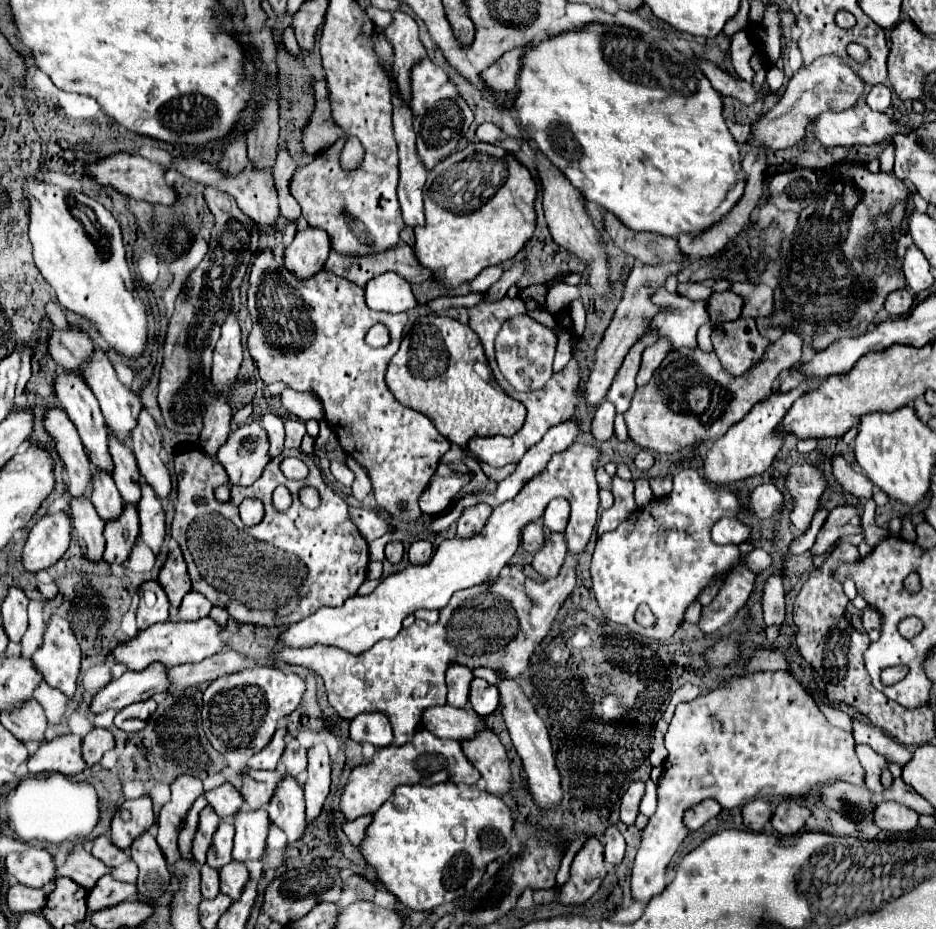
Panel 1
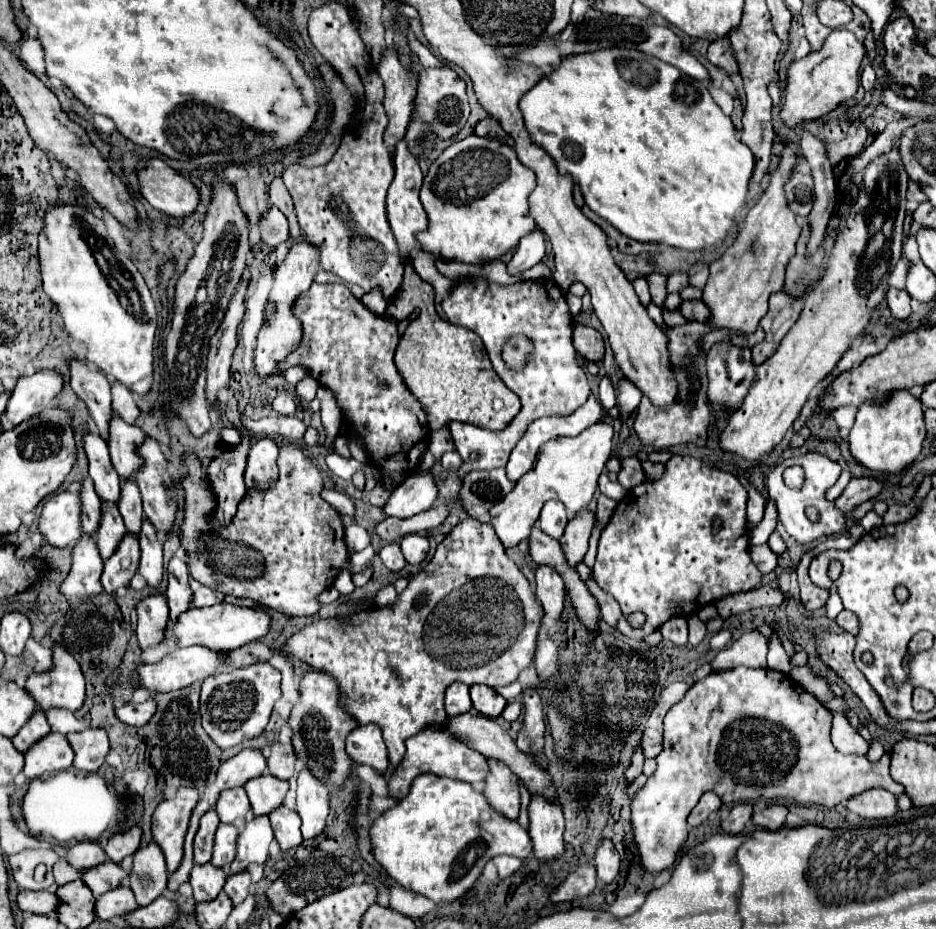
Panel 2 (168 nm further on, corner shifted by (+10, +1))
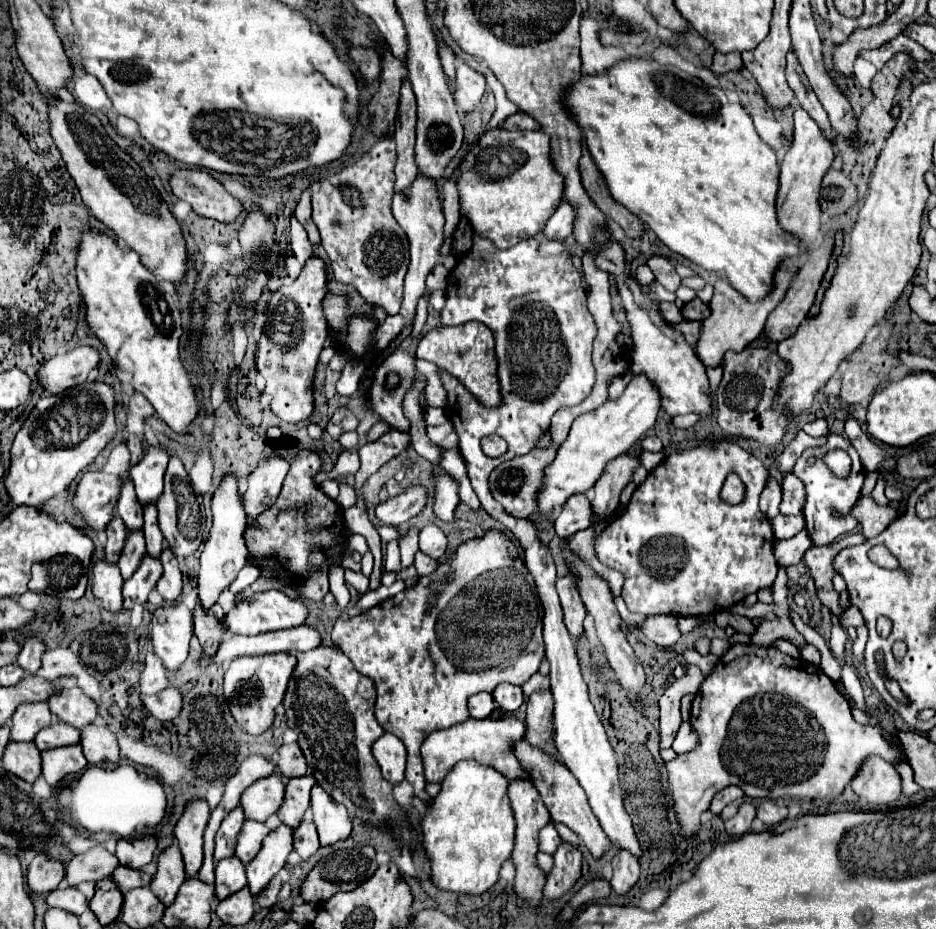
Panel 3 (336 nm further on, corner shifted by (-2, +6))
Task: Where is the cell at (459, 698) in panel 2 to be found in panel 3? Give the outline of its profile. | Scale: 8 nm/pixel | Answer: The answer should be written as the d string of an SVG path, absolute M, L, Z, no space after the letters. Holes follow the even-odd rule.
M477 692L469 698L469 714L471 718L477 718L477 720L483 720L487 718L491 712L495 710L495 700L491 694L487 692Z

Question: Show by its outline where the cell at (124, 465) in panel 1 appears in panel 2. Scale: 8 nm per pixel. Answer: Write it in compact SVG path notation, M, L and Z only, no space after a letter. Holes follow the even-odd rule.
M121 481L121 505L119 511L123 515L125 527L131 535L139 537L141 523L143 523L143 505L139 497L139 489L133 481Z

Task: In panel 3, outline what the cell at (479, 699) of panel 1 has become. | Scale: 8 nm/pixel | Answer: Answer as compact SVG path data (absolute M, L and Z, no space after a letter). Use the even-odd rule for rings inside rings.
M499 684L493 690L493 698L495 698L497 706L507 712L515 712L523 704L521 686L513 686L513 684Z

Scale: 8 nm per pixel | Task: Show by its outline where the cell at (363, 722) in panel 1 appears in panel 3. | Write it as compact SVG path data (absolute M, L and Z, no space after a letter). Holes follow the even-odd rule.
M383 734L373 742L371 750L381 768L383 778L393 784L401 782L405 772L405 754L407 754L403 742L393 734Z

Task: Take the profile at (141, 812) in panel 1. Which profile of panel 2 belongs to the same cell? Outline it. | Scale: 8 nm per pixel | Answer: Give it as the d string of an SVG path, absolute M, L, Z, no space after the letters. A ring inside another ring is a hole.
M129 827L123 833L113 835L105 845L105 855L113 863L121 863L125 857L133 855L141 843L141 827Z

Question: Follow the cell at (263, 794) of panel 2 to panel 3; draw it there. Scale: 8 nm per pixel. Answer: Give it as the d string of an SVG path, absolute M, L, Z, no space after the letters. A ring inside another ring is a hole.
M301 776L301 778L291 778L285 784L285 800L281 808L277 810L277 816L283 824L295 828L305 814L305 808L309 806L309 792L315 780L311 776Z

